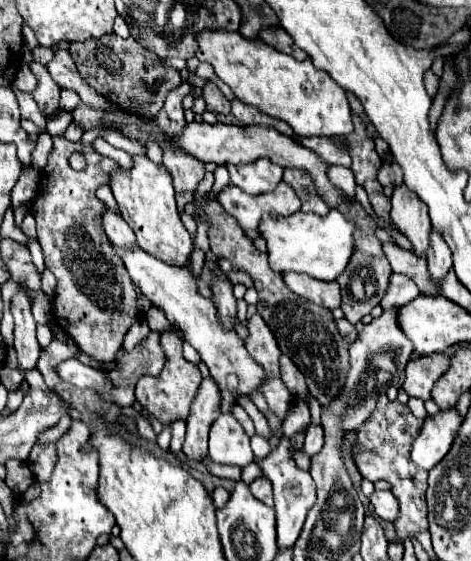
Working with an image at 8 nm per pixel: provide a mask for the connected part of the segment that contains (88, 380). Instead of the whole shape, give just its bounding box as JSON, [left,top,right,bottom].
[55,358,113,392]

